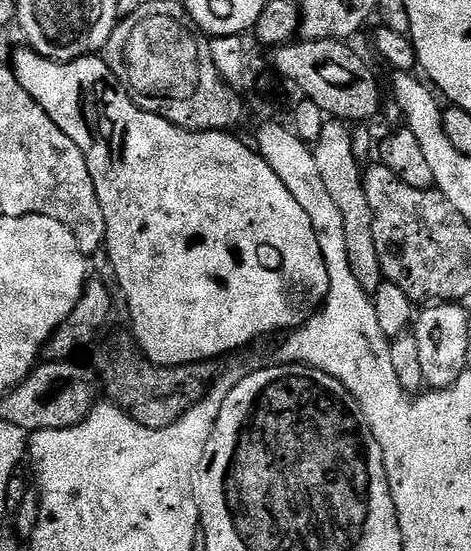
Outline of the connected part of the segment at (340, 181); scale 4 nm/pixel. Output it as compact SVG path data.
M342 120L324 121L320 138L313 143L313 149L317 160L317 172L325 183L325 192L329 192L329 196L333 196L333 204L337 204L337 208L345 220L349 268L353 272L353 276L357 276L357 284L361 284L363 291L374 295L385 279L377 256L377 244L373 240L371 231L373 216L363 187L364 175L361 170L359 174L361 160L353 152L352 133L352 127Z

